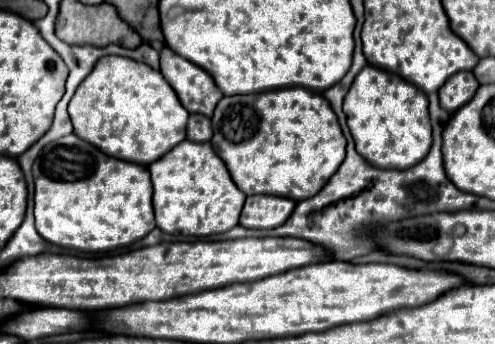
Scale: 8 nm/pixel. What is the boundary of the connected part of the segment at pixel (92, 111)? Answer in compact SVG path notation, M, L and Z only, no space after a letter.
M104 56L72 96L70 120L74 134L104 154L148 166L186 138L188 112L158 70L124 56Z

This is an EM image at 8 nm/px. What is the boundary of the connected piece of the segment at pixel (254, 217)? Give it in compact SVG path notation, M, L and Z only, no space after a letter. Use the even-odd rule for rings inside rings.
M248 196L240 214L244 228L276 228L288 220L296 202L280 196Z

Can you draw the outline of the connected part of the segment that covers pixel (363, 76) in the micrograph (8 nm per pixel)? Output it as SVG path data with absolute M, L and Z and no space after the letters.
M364 66L344 98L344 114L356 144L356 152L376 168L412 168L426 158L432 146L432 126L426 94L416 86L406 84L406 80L392 72Z

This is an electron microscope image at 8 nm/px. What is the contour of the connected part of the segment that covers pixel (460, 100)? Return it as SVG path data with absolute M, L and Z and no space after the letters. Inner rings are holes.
M458 72L456 76L448 78L444 88L438 90L438 96L440 96L440 106L446 110L446 112L456 112L458 108L462 108L468 100L472 100L472 96L476 94L478 90L478 82L476 78L472 76L472 72Z

